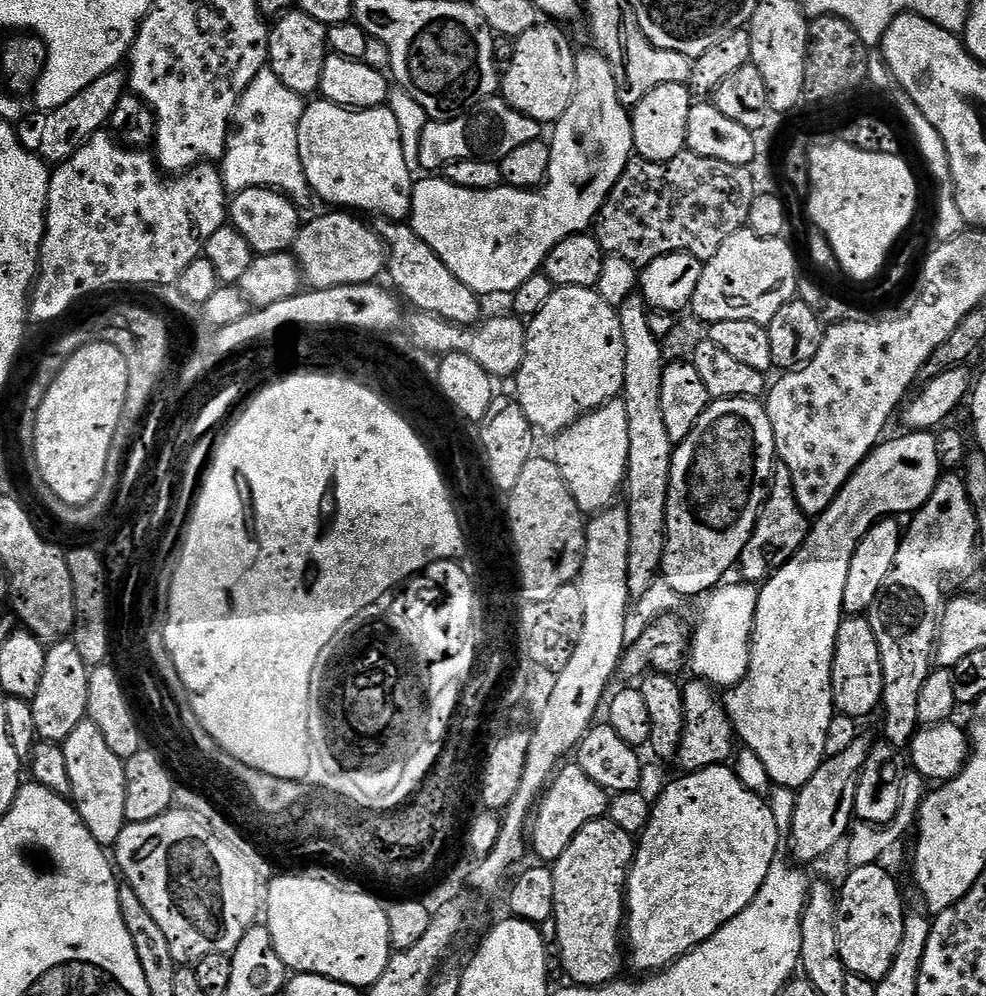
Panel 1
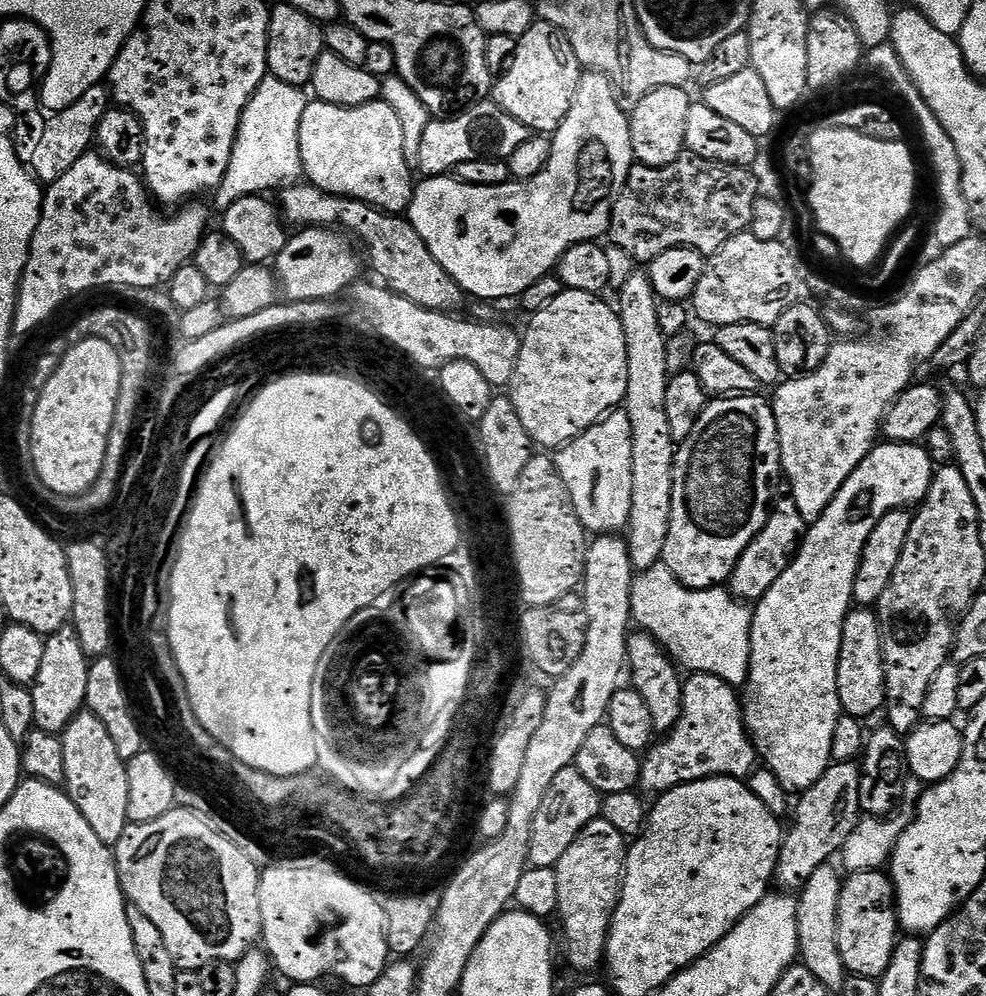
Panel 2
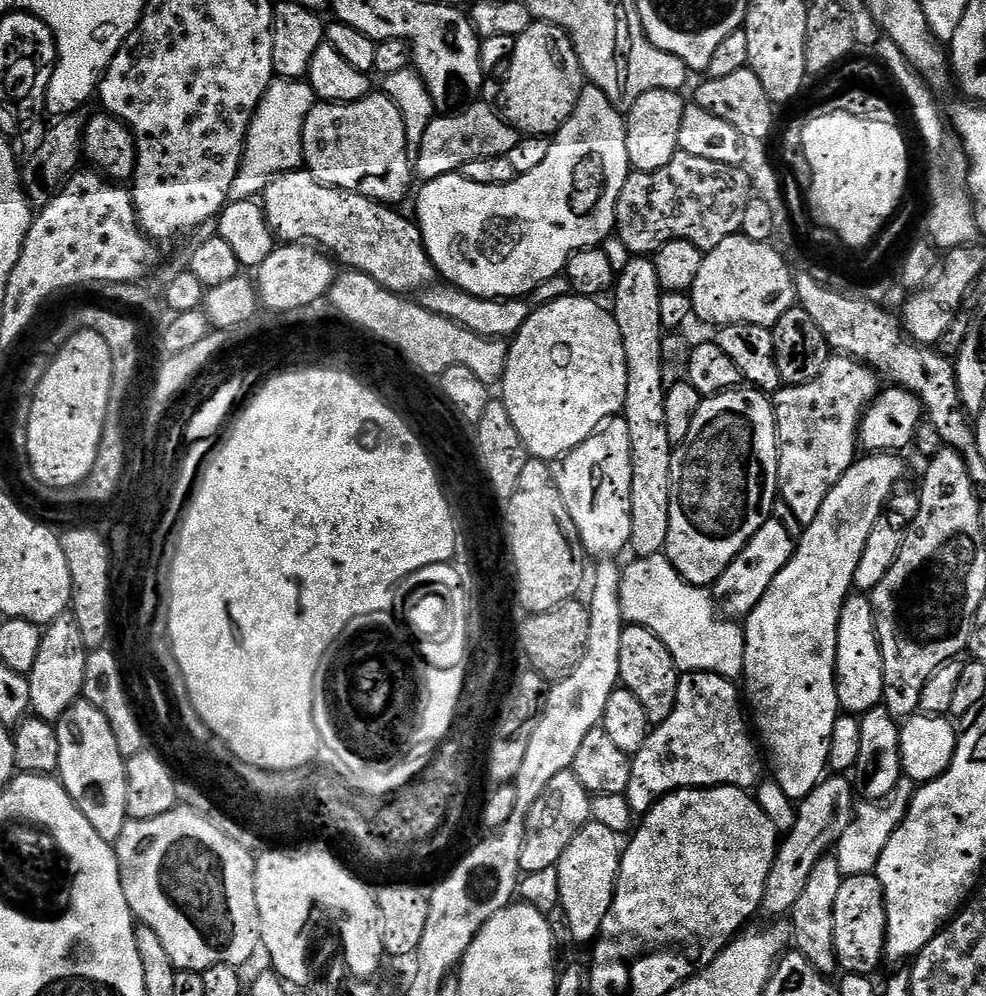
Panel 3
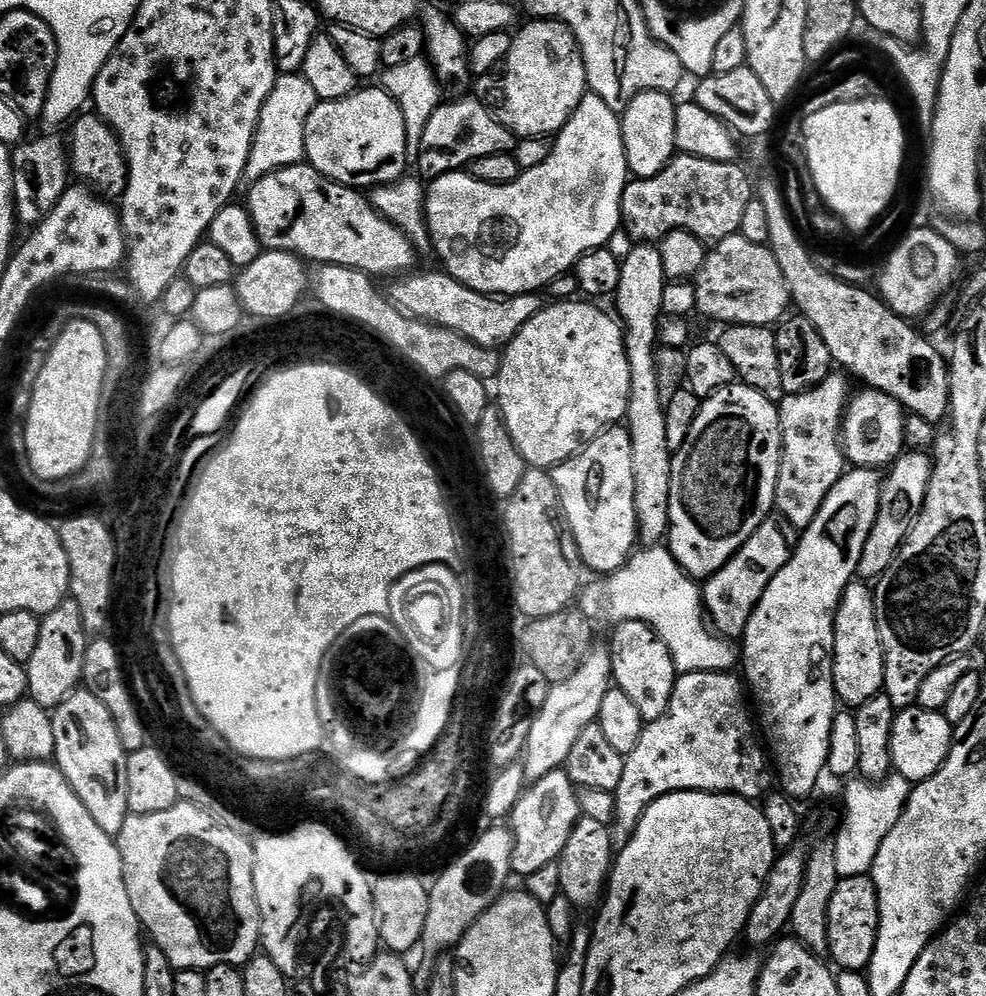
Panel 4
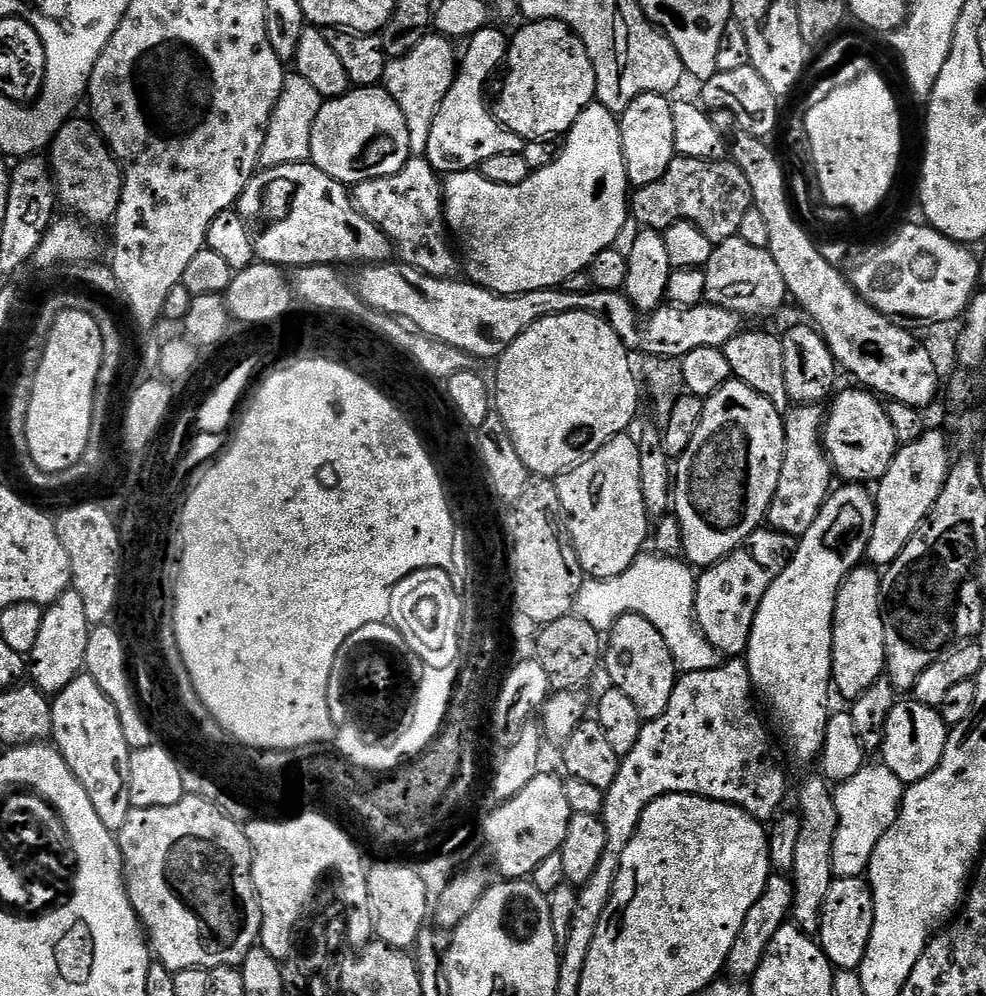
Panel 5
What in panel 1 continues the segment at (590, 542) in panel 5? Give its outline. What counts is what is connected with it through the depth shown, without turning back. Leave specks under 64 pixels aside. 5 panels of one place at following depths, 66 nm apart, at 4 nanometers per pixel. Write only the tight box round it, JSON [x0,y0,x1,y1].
[555,399,630,514]

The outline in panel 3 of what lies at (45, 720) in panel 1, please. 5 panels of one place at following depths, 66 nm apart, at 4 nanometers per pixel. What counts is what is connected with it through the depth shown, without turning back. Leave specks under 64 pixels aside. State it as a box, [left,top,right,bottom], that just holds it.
[27,614,89,722]

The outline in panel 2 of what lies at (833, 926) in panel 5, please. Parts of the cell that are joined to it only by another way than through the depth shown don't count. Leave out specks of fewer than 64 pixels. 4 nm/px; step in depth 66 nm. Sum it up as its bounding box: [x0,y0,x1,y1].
[838,870,897,980]

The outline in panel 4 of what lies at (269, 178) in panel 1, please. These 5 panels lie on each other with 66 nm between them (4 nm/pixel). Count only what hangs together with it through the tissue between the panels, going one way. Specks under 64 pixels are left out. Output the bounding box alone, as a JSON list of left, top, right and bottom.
[244,74,317,181]

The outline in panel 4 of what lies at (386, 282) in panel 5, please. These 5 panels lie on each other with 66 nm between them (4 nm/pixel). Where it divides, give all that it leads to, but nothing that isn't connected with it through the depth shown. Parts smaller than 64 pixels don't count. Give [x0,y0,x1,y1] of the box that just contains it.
[391,270,542,348]

